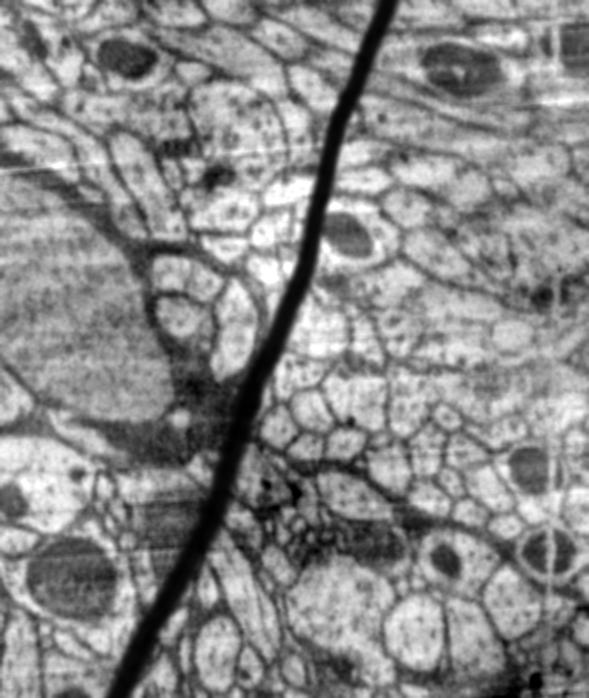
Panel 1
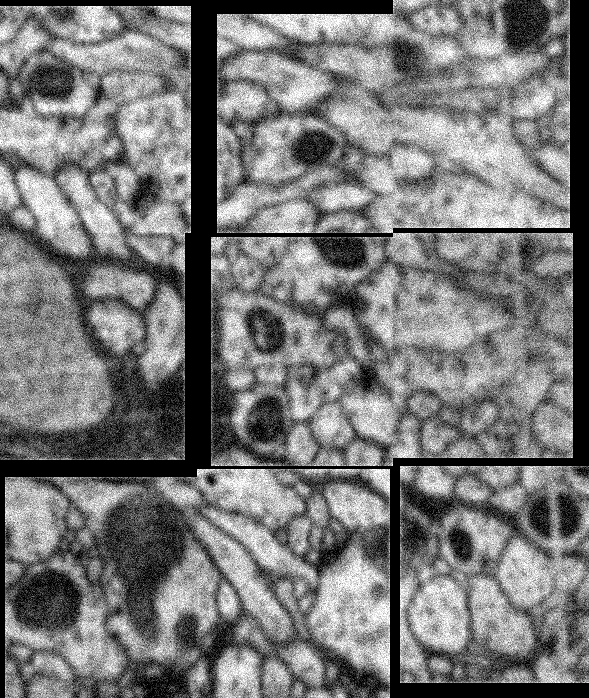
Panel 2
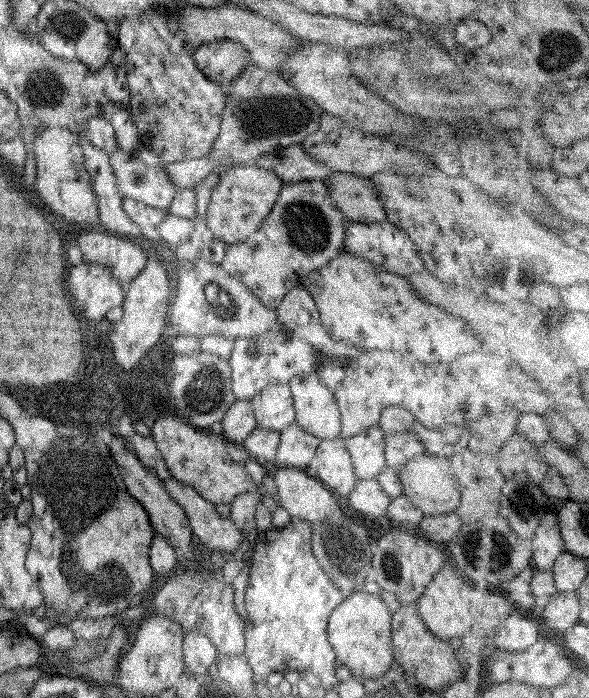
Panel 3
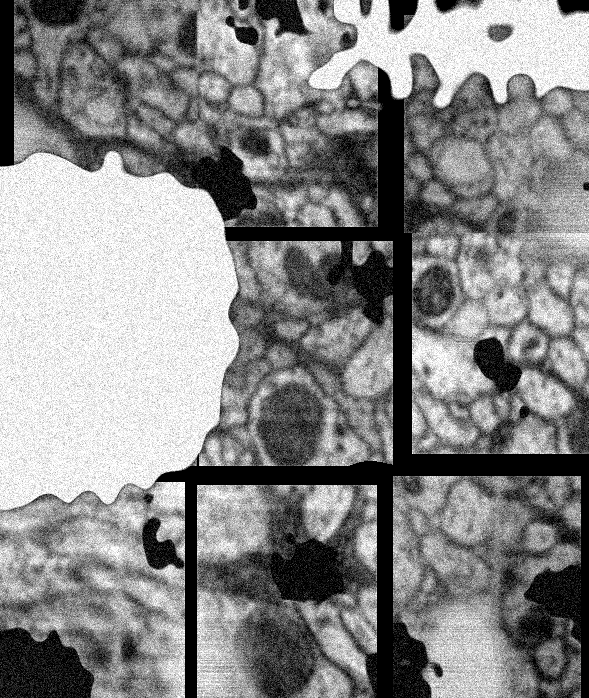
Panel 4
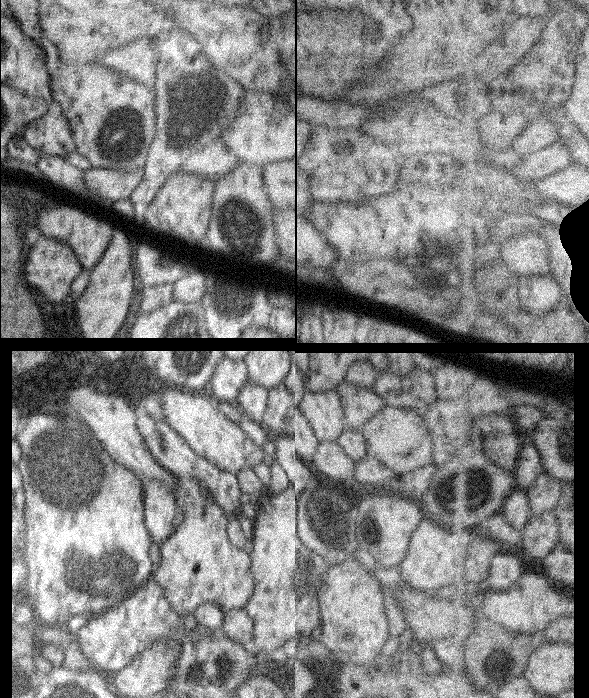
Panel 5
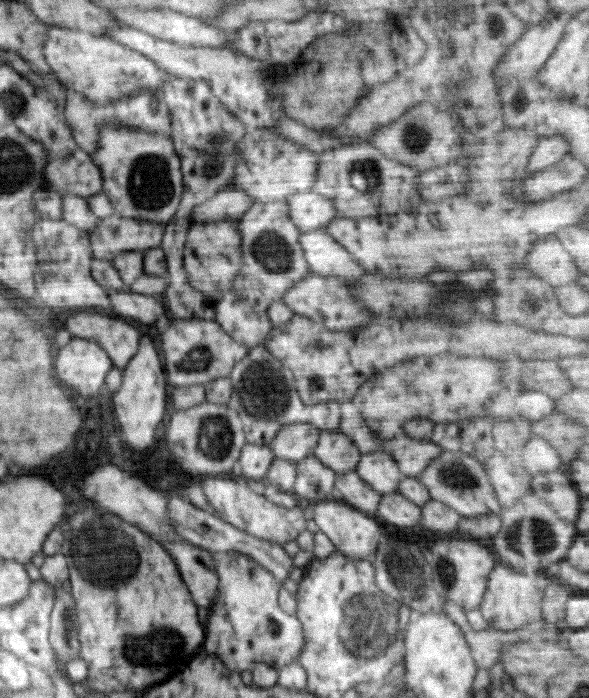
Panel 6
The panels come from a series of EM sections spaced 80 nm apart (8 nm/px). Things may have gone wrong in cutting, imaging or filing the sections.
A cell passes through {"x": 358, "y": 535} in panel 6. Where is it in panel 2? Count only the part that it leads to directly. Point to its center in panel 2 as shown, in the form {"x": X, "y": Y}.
{"x": 357, "y": 506}

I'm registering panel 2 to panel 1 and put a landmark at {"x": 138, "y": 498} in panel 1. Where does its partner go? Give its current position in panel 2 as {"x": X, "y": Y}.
{"x": 106, "y": 518}

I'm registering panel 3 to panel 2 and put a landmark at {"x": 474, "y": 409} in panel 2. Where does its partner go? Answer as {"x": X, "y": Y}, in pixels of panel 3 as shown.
{"x": 446, "y": 428}

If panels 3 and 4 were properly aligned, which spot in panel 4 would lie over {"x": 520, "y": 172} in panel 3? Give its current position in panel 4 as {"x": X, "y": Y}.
{"x": 119, "y": 547}

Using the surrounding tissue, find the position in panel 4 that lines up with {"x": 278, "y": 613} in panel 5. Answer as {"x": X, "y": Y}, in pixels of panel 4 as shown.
{"x": 284, "y": 83}

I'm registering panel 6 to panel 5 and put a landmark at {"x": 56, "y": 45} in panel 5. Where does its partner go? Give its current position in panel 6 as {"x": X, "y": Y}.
{"x": 76, "y": 95}

